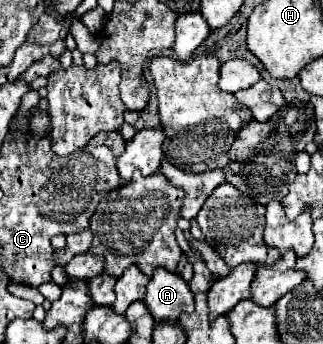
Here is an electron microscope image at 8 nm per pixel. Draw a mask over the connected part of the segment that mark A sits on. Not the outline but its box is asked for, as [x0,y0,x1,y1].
[144,267,194,323]

